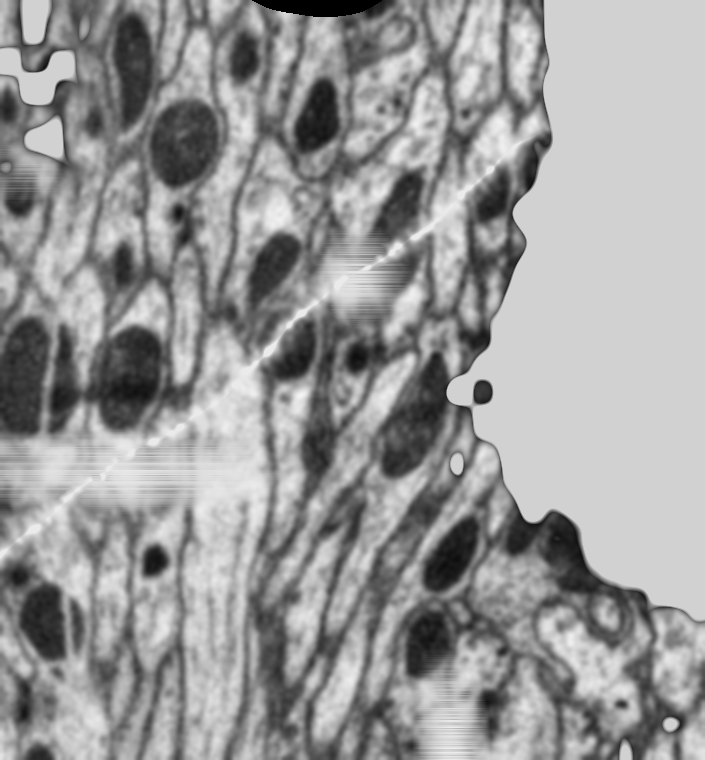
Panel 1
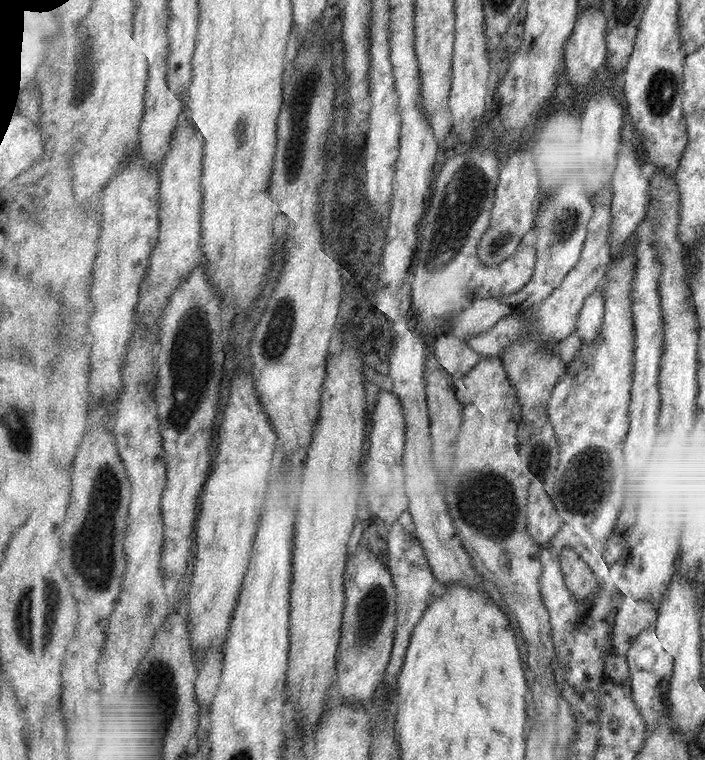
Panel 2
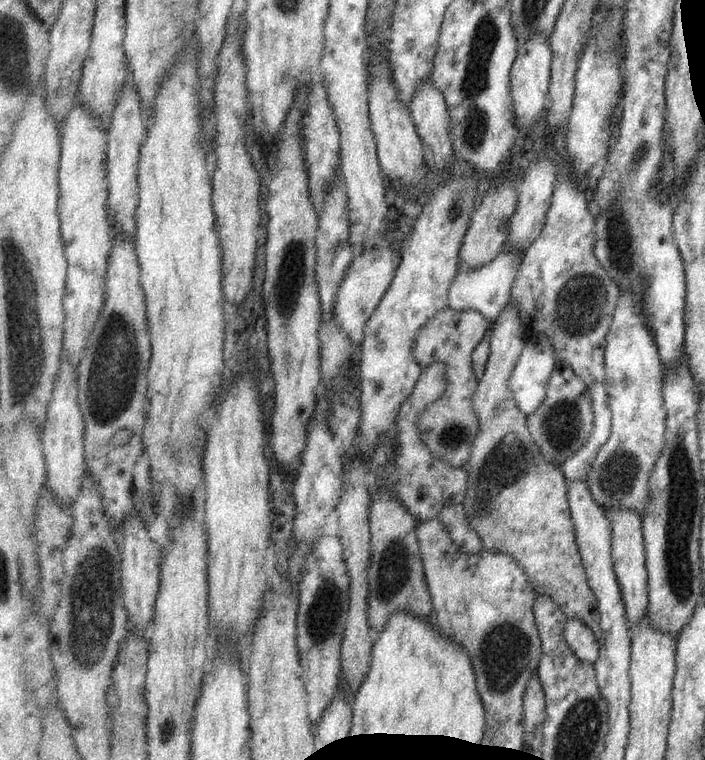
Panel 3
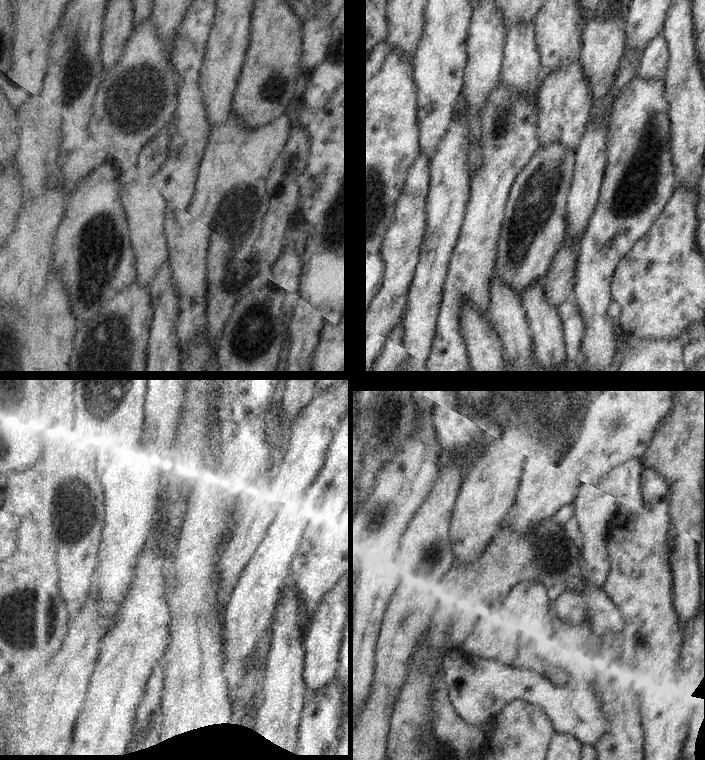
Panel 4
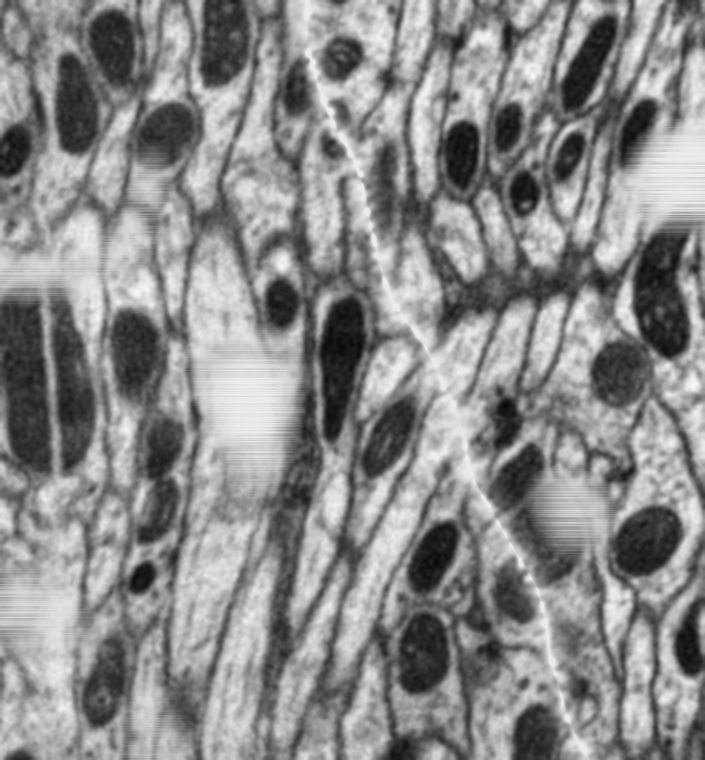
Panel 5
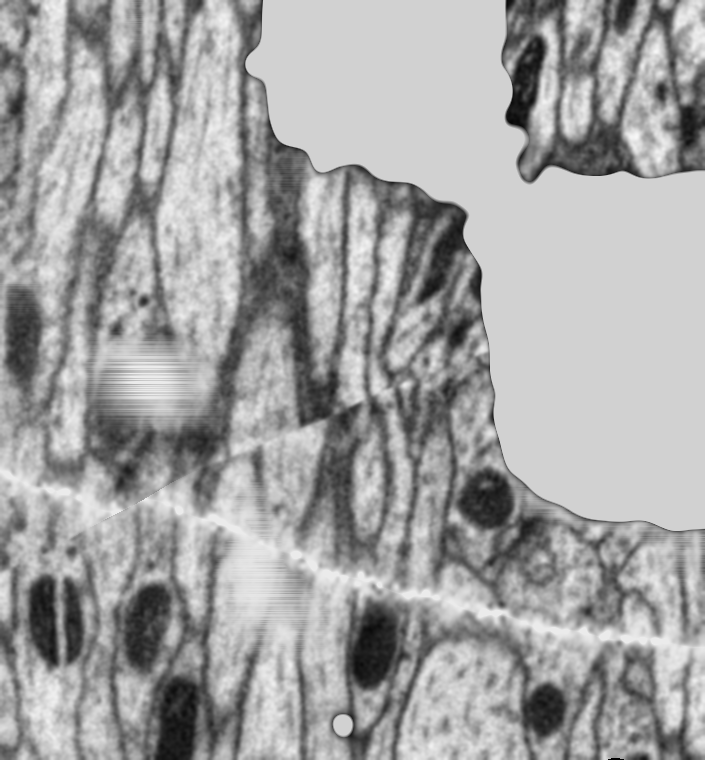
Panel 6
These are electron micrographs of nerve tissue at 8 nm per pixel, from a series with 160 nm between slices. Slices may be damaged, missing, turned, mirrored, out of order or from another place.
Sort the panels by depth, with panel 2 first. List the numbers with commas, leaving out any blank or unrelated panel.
2, 6, 3, 5, 1, 4

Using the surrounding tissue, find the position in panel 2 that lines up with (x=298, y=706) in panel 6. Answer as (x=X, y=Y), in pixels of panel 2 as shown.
(x=276, y=727)

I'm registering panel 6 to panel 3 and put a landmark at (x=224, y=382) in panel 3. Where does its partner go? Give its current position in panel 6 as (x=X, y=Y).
(x=241, y=433)

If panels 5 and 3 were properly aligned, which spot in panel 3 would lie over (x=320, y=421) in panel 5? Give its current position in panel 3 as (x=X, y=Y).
(x=268, y=364)

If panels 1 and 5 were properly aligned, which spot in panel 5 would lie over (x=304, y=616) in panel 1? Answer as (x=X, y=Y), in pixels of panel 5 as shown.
(x=284, y=626)

